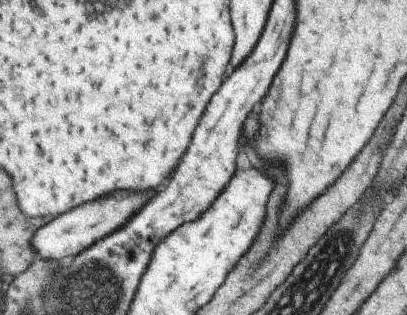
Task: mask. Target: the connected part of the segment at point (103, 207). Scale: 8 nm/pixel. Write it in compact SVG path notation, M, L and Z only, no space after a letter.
M113 194L107 200L99 198L93 202L85 202L81 206L71 208L71 210L53 217L51 222L41 226L31 236L29 244L35 250L36 257L41 258L41 260L64 261L83 252L85 248L89 248L97 240L105 238L107 234L111 234L111 230L121 226L145 200L147 200L145 194Z

